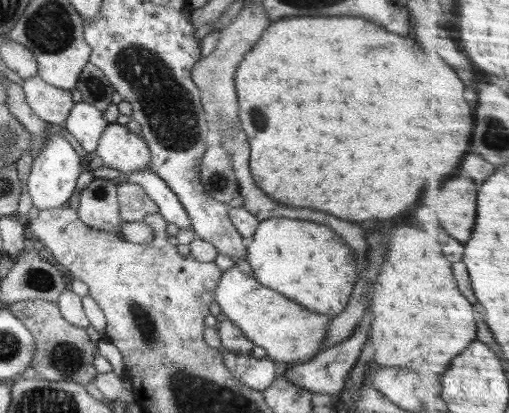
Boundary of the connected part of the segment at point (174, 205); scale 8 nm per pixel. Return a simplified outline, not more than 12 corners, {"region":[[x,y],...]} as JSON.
{"region":[[149,166],[123,180],[139,184],[165,221],[192,229],[177,195]]}

